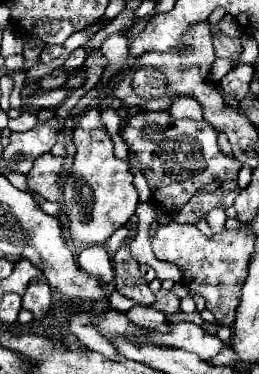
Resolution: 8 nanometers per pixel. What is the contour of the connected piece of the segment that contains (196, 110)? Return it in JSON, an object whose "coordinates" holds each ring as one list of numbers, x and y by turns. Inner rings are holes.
{"coordinates":[[181,97,181,99,173,99,173,103,169,105,167,109,175,119,185,119,185,117,191,117,191,119,203,119,203,111,201,111,201,105,191,99,191,97]]}

